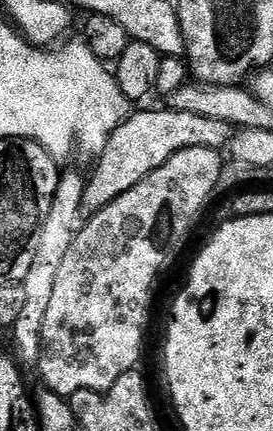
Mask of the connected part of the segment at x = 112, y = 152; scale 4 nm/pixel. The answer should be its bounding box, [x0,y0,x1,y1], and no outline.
[83,108,233,216]

